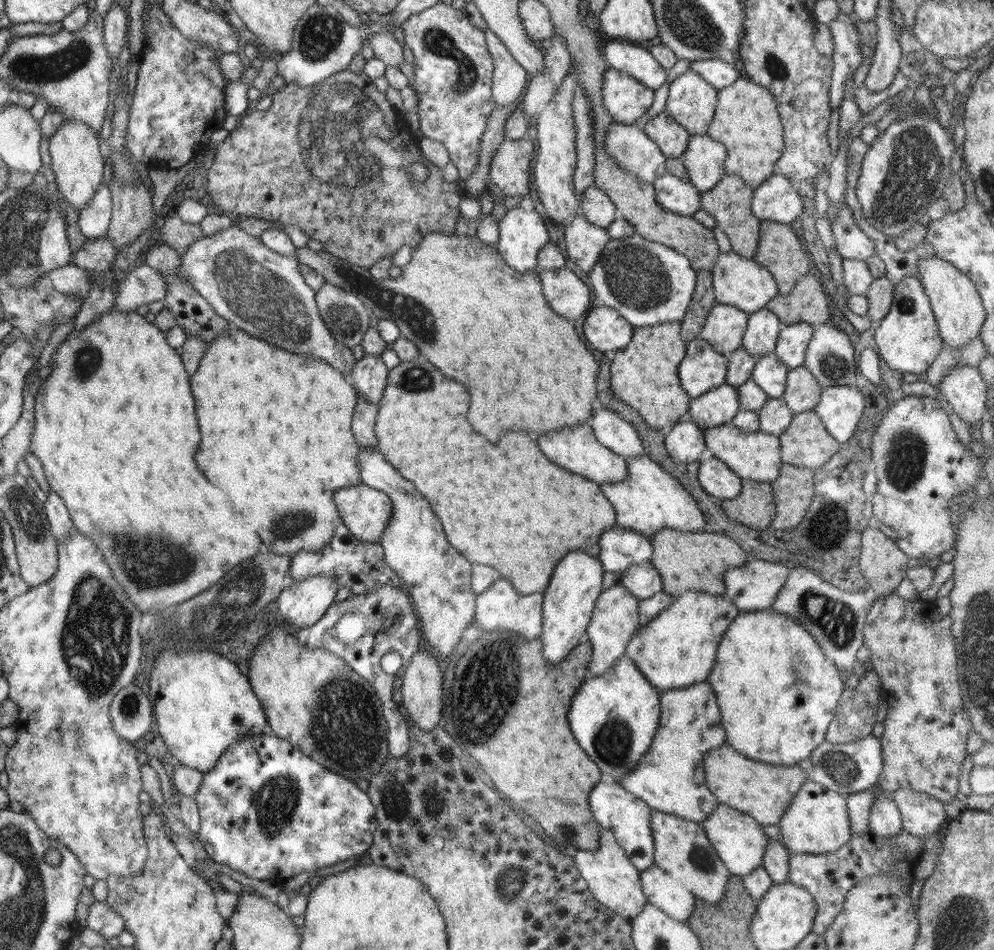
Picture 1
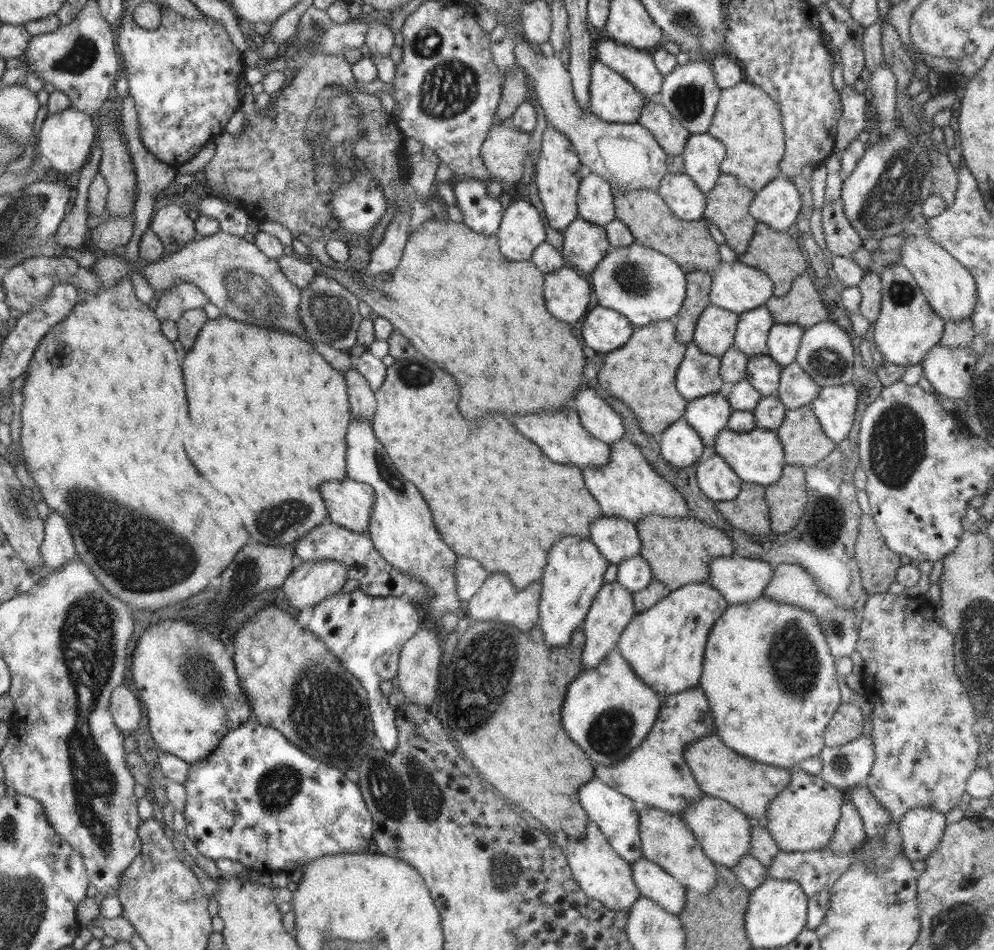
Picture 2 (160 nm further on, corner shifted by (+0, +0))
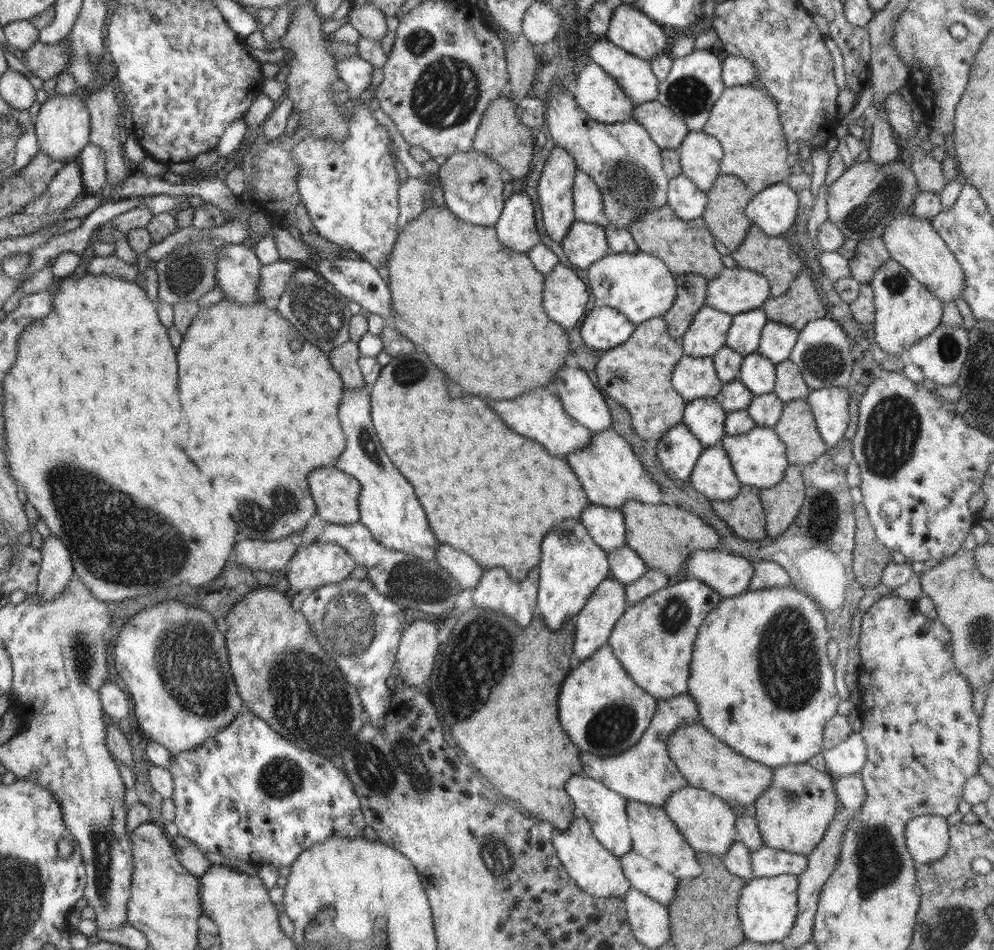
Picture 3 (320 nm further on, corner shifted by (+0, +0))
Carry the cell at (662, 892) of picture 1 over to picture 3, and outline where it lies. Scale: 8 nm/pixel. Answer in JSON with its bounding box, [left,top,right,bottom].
[619,851,679,906]

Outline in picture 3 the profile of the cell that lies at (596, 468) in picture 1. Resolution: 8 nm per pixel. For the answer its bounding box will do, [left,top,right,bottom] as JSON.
[488,388,592,458]

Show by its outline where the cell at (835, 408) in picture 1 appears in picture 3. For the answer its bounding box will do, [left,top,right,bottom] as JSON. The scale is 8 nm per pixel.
[806,387,850,447]

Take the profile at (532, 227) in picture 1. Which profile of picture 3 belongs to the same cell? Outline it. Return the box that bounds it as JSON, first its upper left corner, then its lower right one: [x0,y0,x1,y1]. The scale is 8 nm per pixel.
[494,193,541,253]

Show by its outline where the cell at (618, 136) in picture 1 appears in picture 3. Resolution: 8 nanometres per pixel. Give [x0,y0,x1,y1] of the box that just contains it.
[545,81,670,229]

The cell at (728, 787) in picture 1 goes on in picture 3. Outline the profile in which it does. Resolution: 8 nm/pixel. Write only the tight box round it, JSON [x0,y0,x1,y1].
[667,723,774,811]

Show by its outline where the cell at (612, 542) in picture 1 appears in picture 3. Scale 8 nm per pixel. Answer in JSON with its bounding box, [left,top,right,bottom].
[580,503,626,553]

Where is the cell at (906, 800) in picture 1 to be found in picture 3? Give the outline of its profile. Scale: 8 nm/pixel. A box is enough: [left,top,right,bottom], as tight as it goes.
[905,814,949,864]

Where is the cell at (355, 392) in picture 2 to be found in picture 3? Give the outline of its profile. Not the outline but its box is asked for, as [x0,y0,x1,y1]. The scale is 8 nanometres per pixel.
[325,340,369,389]

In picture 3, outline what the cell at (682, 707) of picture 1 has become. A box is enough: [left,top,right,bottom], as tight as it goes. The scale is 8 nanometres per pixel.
[580,692,700,806]

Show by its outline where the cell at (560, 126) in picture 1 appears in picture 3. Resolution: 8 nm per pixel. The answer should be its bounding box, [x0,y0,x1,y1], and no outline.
[537,145,578,243]

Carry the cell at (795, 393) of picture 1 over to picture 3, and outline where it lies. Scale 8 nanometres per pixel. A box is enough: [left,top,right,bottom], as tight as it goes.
[773,360,812,403]

